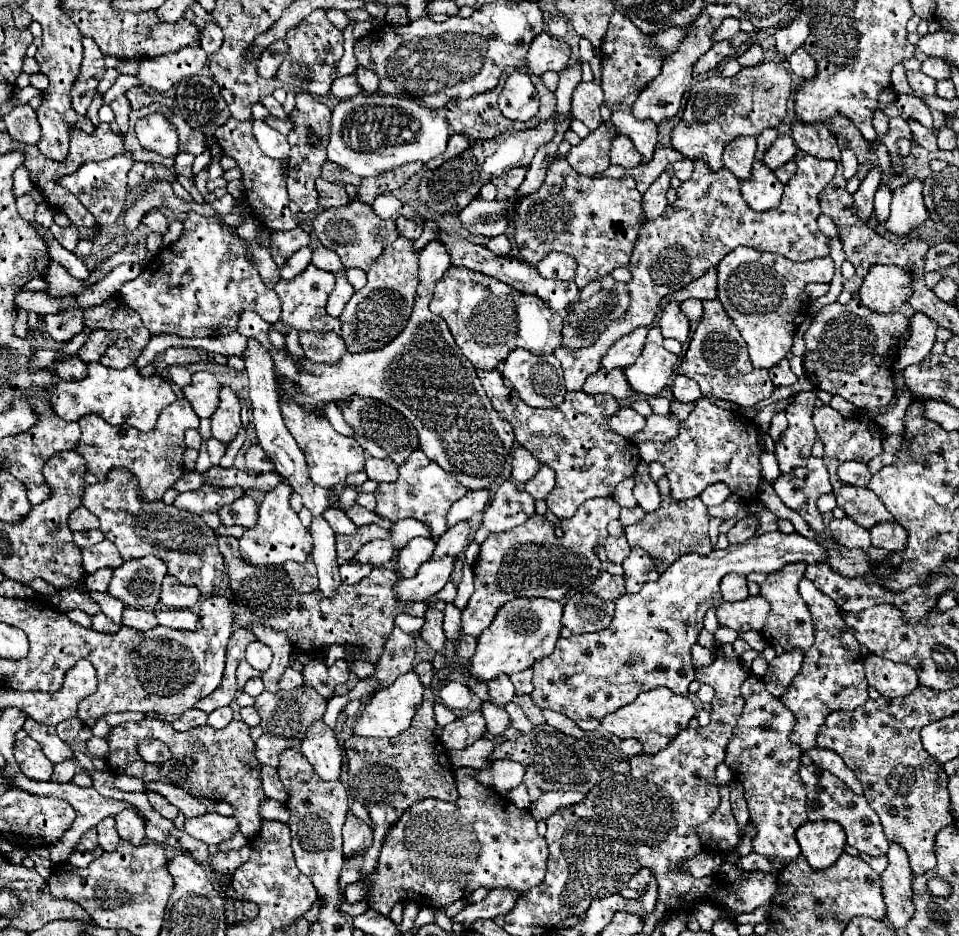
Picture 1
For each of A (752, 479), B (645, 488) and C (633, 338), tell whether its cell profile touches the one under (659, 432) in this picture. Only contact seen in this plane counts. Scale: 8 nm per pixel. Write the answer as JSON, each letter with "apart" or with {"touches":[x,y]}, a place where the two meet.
{"A":{"touches":[661,441]},"B":"apart","C":"apart"}

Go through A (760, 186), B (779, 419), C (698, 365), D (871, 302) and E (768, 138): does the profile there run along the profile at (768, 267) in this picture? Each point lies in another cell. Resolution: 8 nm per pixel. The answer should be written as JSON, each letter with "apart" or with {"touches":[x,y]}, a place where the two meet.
{"A":"apart","B":"apart","C":{"touches":[740,335]},"D":"apart","E":"apart"}

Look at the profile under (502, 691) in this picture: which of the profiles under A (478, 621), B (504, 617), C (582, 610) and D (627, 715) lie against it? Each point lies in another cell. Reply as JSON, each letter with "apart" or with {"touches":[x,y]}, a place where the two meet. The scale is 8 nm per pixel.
{"A":"apart","B":{"touches":[498,674]},"C":"apart","D":"apart"}

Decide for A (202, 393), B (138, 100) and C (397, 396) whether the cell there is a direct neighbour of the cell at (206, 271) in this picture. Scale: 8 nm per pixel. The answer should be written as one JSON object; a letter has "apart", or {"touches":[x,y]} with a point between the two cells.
{"A":"apart","B":"apart","C":{"touches":[256,313]}}

